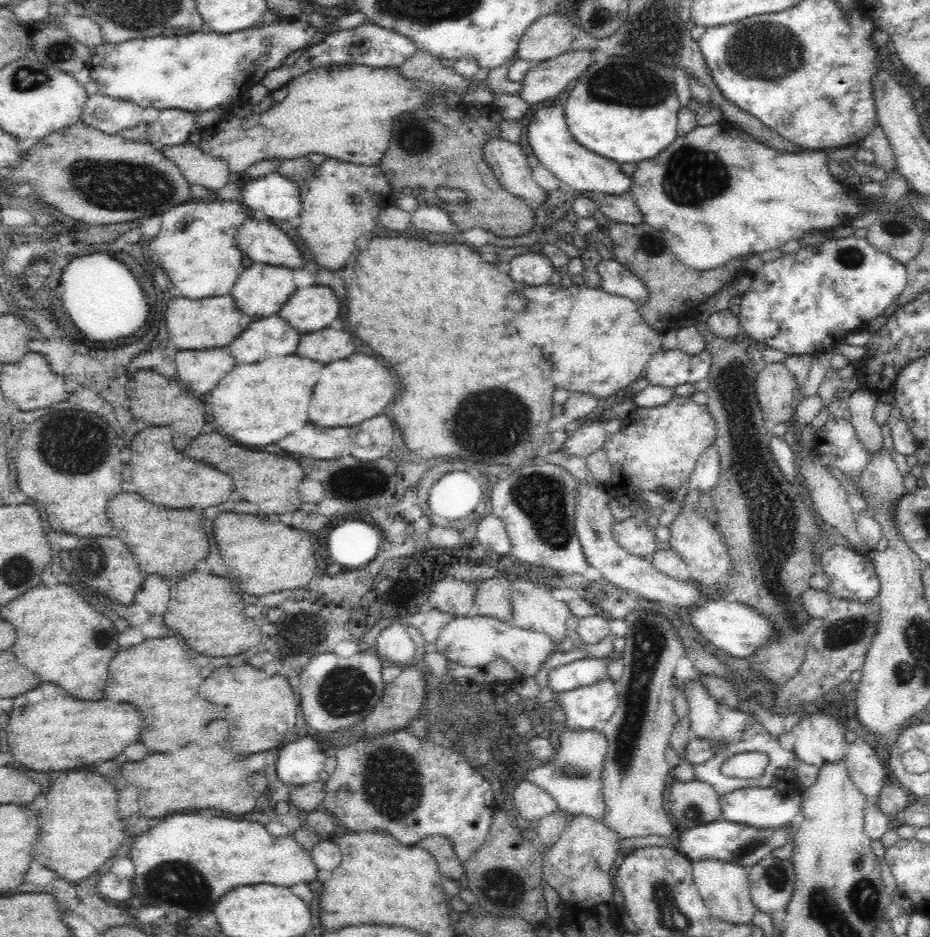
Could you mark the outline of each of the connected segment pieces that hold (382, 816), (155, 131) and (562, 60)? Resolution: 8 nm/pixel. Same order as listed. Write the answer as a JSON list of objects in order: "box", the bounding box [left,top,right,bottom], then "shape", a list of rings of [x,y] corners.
[{"box":[320,729,495,861],"shape":[[[398,729],[384,735],[360,738],[331,755],[335,761],[325,782],[326,794],[320,807],[337,816],[352,831],[384,831],[402,845],[416,845],[424,837],[444,835],[452,841],[460,861],[469,859],[486,840],[495,813],[490,781],[452,747],[435,745]]]},{"box":[147,109,196,146],"shape":[[[162,109],[154,122],[149,124],[147,130],[147,142],[155,146],[178,146],[188,140],[192,130],[196,130],[196,117],[189,110]]]},{"box":[519,50,592,106],"shape":[[[568,50],[560,56],[532,64],[526,72],[519,95],[530,106],[547,100],[553,100],[567,87],[571,87],[592,64],[592,51],[589,50]]]}]

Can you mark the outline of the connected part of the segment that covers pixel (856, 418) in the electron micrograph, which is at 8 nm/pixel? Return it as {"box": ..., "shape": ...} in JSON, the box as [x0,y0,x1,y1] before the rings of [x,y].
{"box":[848,390,883,455],"shape":[[[851,390],[848,406],[850,421],[857,432],[860,443],[868,450],[868,455],[876,455],[883,450],[881,426],[873,419],[874,405],[878,402],[869,390]]]}

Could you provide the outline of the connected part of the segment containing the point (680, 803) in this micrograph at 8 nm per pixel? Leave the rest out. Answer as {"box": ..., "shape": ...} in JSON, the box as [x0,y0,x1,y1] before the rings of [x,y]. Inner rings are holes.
{"box":[667,779,722,829],"shape":[[[696,779],[671,781],[667,789],[667,806],[679,829],[688,829],[715,821],[722,815],[719,794],[713,786]]]}

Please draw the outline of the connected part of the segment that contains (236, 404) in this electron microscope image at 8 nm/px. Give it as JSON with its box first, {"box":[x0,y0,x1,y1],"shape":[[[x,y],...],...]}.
{"box":[206,354,324,446],"shape":[[[296,354],[236,366],[206,396],[220,434],[232,436],[246,446],[264,446],[298,432],[308,424],[308,402],[322,368],[324,364]]]}

